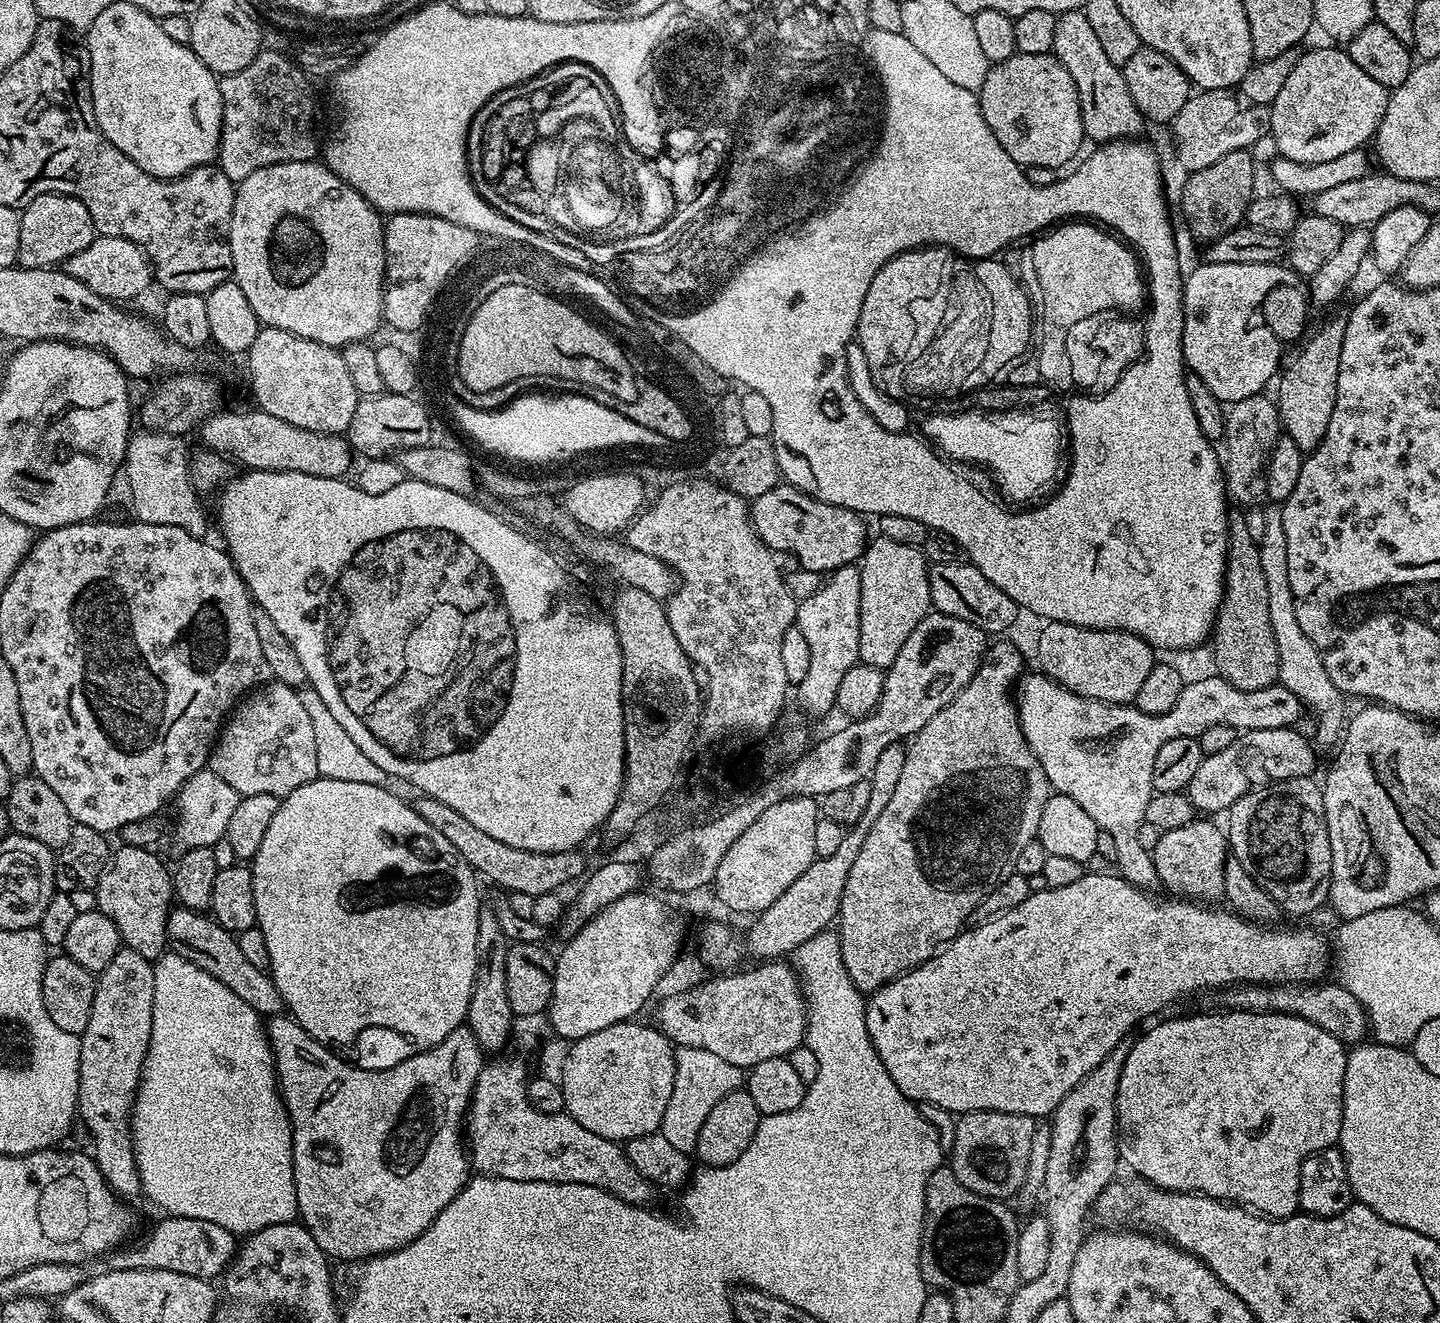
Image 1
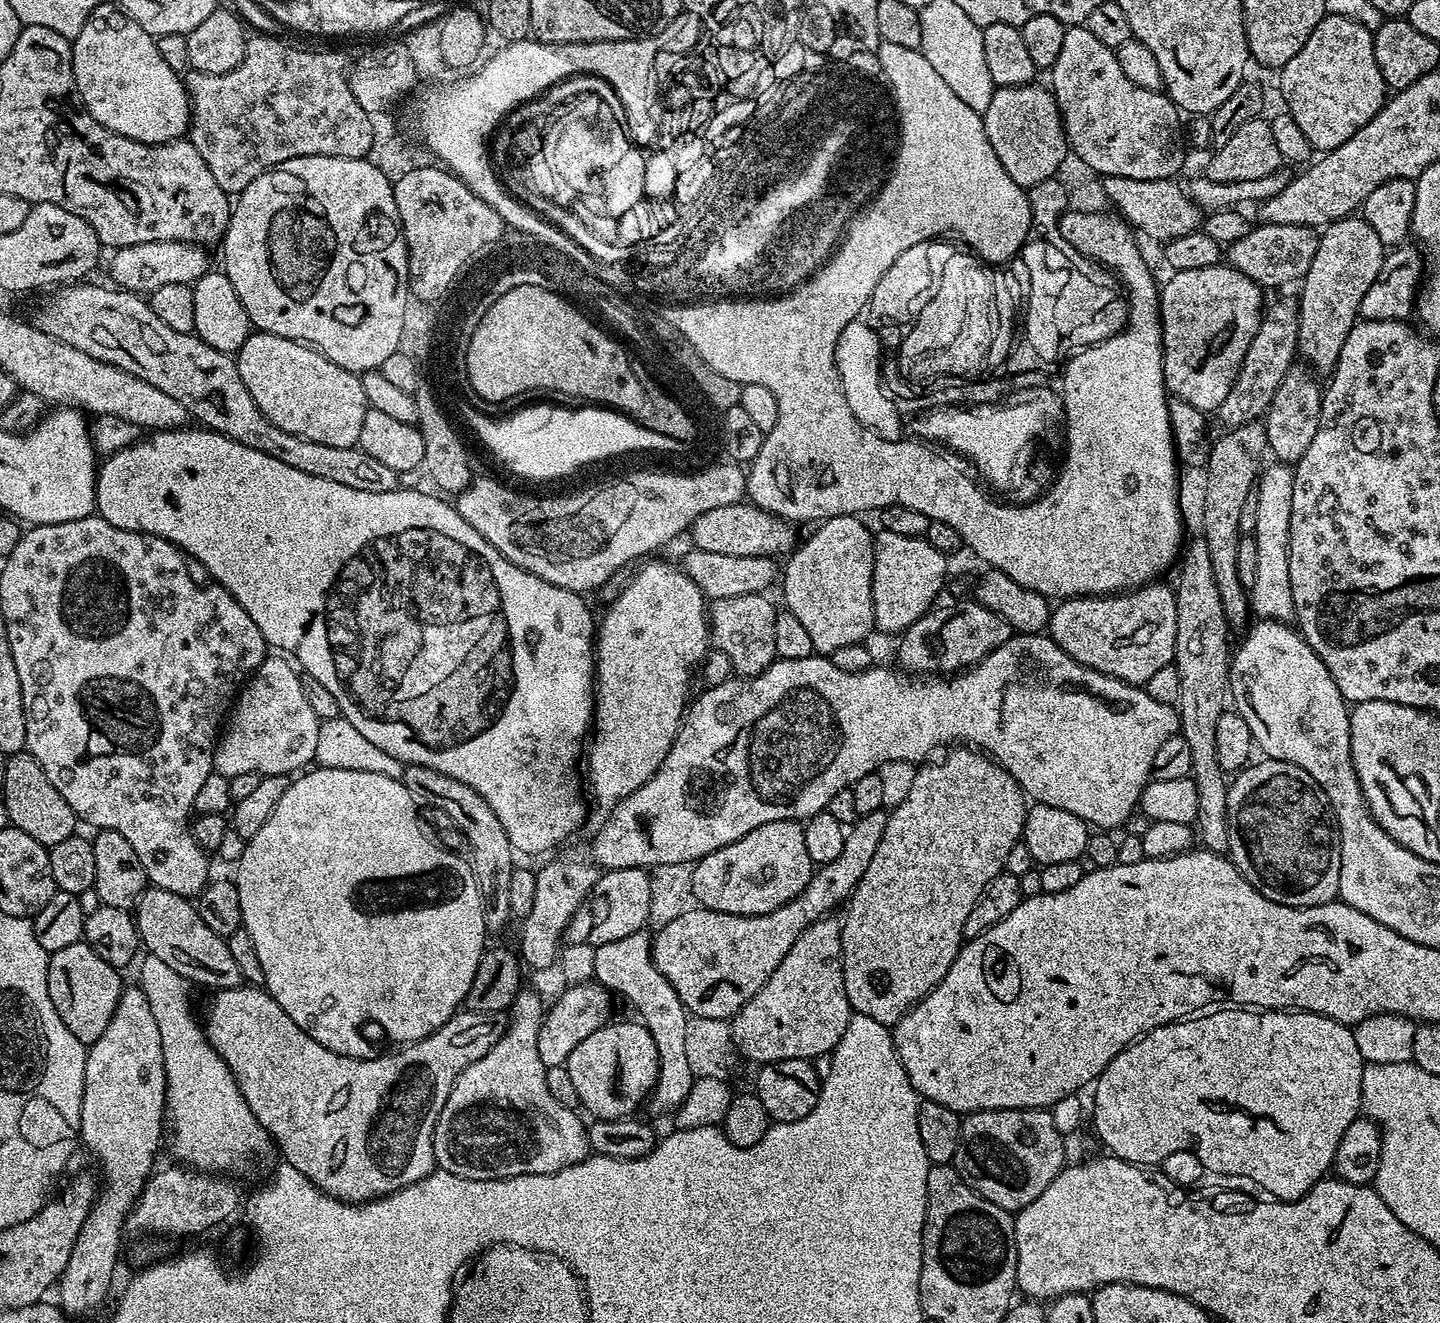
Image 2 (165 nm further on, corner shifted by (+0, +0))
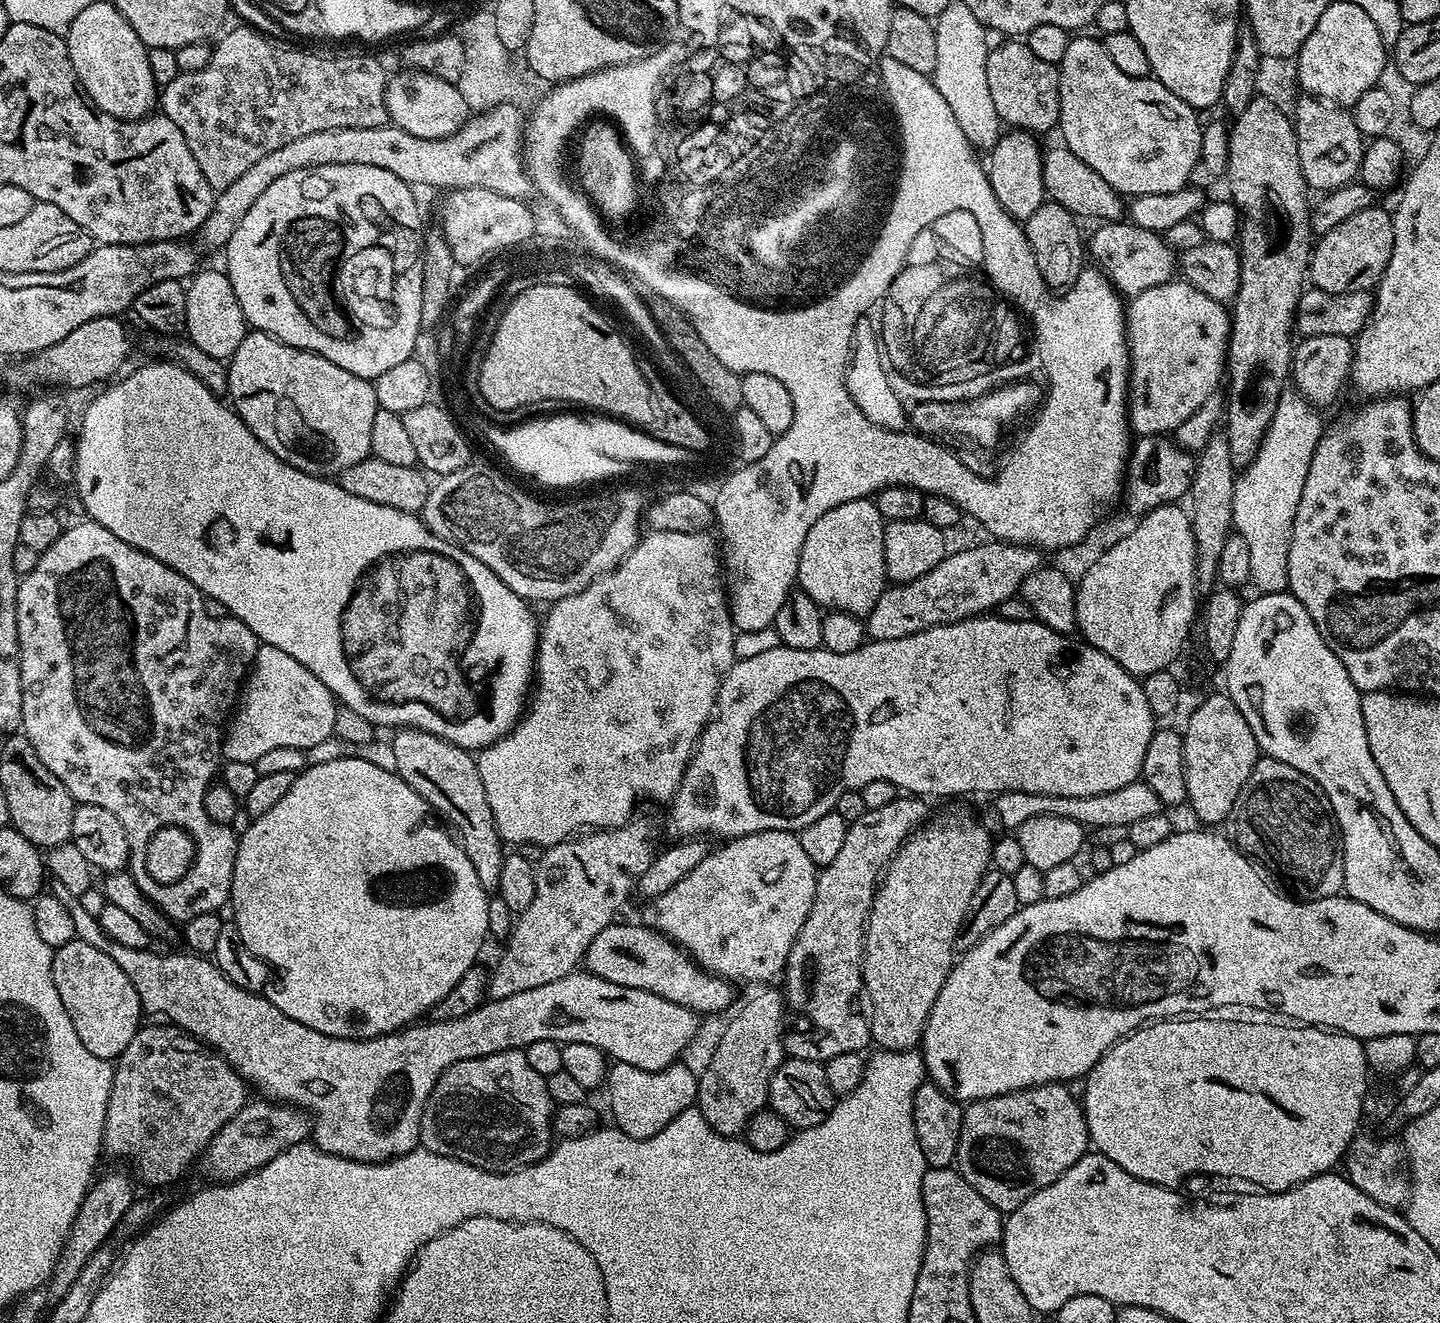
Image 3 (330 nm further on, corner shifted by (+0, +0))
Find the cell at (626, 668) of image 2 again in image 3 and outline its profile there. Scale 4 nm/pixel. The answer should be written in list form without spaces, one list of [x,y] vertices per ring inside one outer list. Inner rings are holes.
[[[649,531],[647,535],[645,540],[644,537],[637,539],[634,550],[618,567],[604,576],[599,576],[578,594],[570,594],[549,607],[552,609],[542,616],[542,623],[538,628],[534,687],[531,689],[524,715],[502,739],[495,740],[490,747],[479,749],[475,753],[478,778],[482,778],[482,790],[486,790],[486,802],[490,802],[494,826],[505,845],[535,846],[543,850],[560,844],[581,830],[617,828],[629,823],[633,819],[632,811],[635,810],[636,803],[643,796],[649,796],[652,800],[667,801],[680,787],[680,780],[684,776],[686,766],[692,761],[692,754],[704,732],[704,725],[714,715],[720,684],[738,656],[738,636],[732,627],[732,615],[728,613],[726,580],[722,569],[715,564],[712,545],[708,542],[710,534]]]

